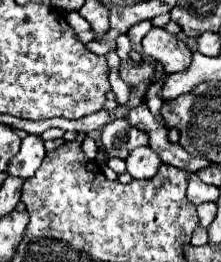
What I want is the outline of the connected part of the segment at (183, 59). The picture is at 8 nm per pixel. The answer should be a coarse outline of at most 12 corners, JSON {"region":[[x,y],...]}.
{"region":[[158,26],[144,36],[142,50],[164,74],[188,68],[190,48]]}

